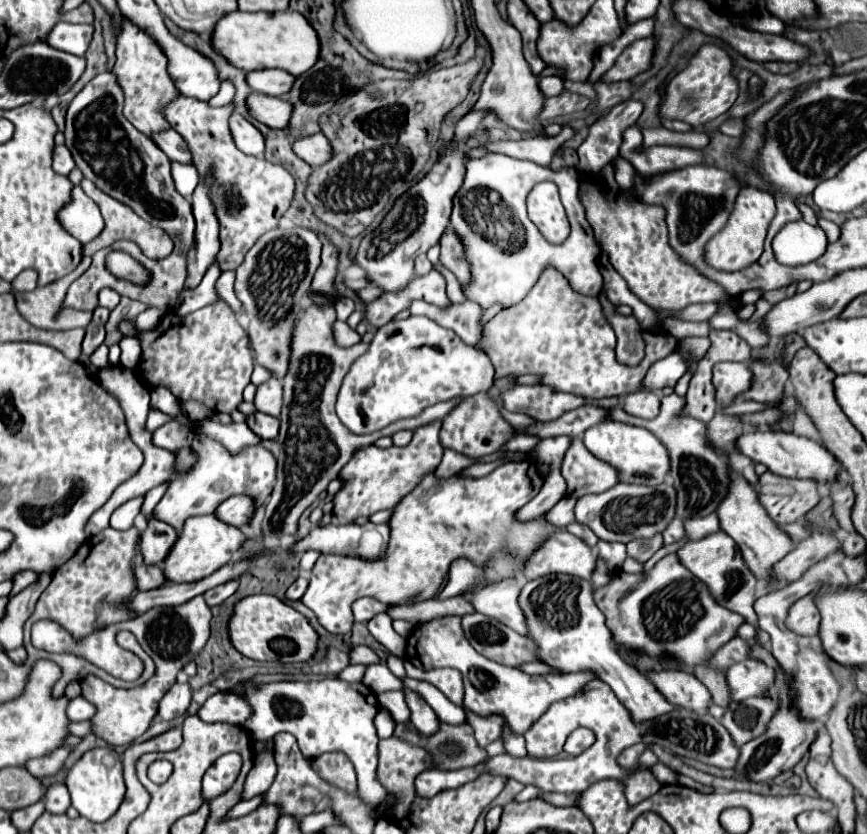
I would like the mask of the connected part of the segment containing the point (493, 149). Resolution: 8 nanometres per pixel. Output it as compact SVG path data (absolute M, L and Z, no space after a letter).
M563 127L563 131L557 137L525 137L521 141L487 141L485 149L489 153L503 153L519 159L531 159L537 161L539 165L549 165L553 153L573 137L571 127Z

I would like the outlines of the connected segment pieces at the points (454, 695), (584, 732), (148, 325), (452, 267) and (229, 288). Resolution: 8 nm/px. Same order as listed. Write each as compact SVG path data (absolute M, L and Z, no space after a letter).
M406 661L404 667L407 677L433 683L449 701L453 701L455 705L461 705L461 701L463 701L463 681L461 681L461 673L457 673L457 669L421 671L421 669L413 667L410 661Z
M577 729L577 731L573 731L573 733L567 737L563 749L565 749L569 755L581 755L581 753L583 753L585 749L589 749L593 743L595 743L595 737L593 737L593 733L589 733L589 729Z
M147 309L147 311L139 313L135 317L135 325L139 325L137 331L143 331L143 329L145 331L151 331L153 327L159 325L159 319L161 319L161 311L159 309Z
M445 229L441 239L439 239L439 263L443 267L447 267L461 285L465 285L465 281L469 281L469 265L465 265L465 257L461 257L461 241L457 241L453 229Z
M233 271L221 273L221 277L219 277L217 283L215 283L215 291L217 291L219 299L223 299L227 305L231 305L231 309L233 309L235 313L239 313L239 311L241 311L241 301L237 301L237 297L235 297L235 293L233 293L233 281L235 281Z

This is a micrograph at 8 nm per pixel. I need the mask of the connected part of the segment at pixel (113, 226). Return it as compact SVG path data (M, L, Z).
M87 179L81 181L81 189L99 205L99 211L101 211L103 221L105 221L105 227L103 227L101 235L97 235L97 239L89 241L89 243L83 247L83 251L81 251L83 255L93 255L95 251L99 251L99 249L103 249L103 247L109 247L111 243L115 243L115 241L119 241L119 239L129 239L129 241L137 243L139 249L141 249L147 257L151 257L151 259L167 257L167 255L173 251L173 241L171 241L171 237L169 237L163 229L157 229L157 227L149 225L149 223L143 221L141 217L137 217L127 205L121 205L119 201L113 201L109 195L101 193L101 189L97 189L97 187L95 187L91 181L87 181Z

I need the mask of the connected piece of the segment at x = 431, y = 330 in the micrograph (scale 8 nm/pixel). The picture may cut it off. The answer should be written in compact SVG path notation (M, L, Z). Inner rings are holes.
M411 315L405 321L391 321L375 331L367 351L357 357L357 361L353 361L349 373L343 379L343 385L337 395L337 415L349 431L373 433L397 419L415 417L425 407L435 405L439 401L489 391L493 387L493 373L493 365L489 357L485 357L485 353L471 345L465 345L451 329L445 329L435 321L429 321L427 317Z

